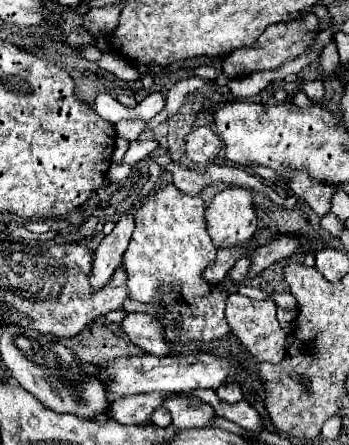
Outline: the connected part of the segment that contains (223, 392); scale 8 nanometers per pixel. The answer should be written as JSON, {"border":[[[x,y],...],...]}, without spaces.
{"border":[[[229,382],[229,384],[223,384],[219,390],[216,390],[219,398],[229,402],[229,404],[235,404],[243,398],[243,392],[241,392],[241,386],[237,382]]]}

